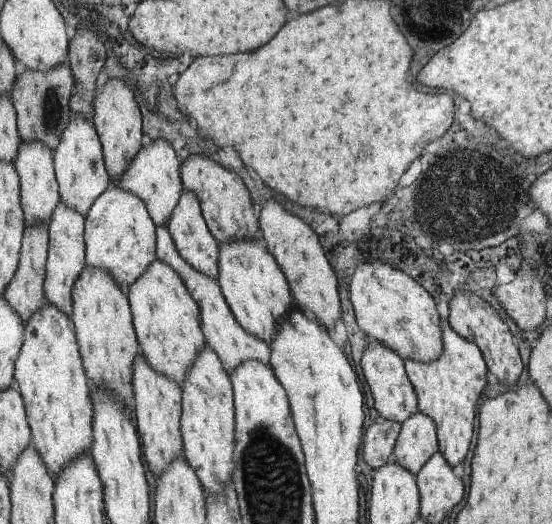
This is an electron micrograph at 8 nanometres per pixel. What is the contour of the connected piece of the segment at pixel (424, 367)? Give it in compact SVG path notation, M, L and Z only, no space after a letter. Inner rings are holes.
M441 317L441 338L443 352L433 362L417 362L407 358L404 368L408 380L411 382L418 403L418 411L423 412L435 422L437 430L438 452L454 468L457 464L464 462L469 448L471 438L475 432L475 407L477 400L485 397L485 386L487 386L487 366L479 346L465 338L461 338L451 326L448 318Z

